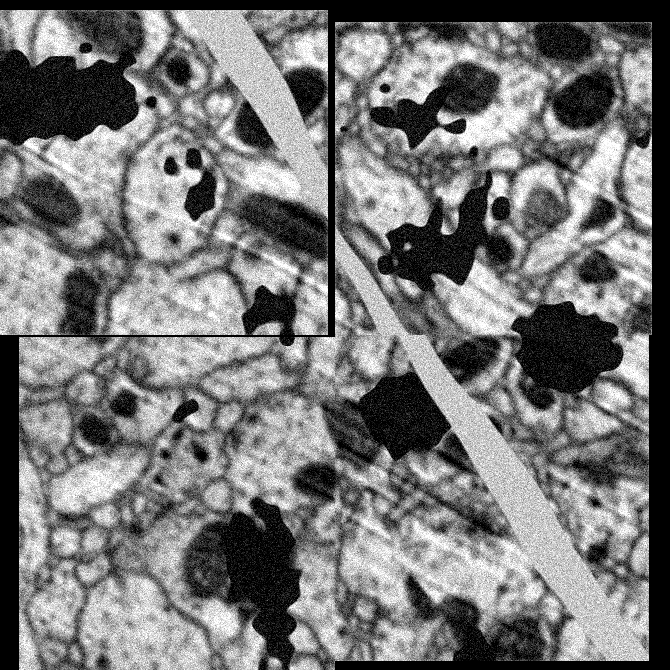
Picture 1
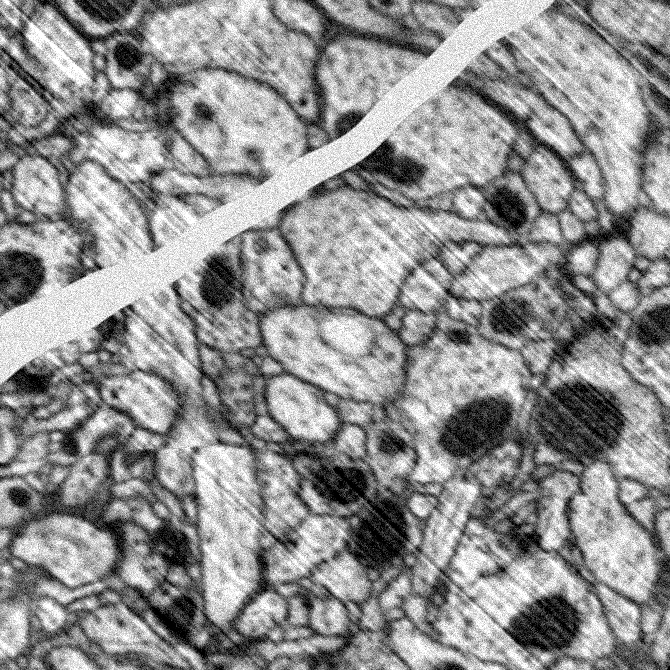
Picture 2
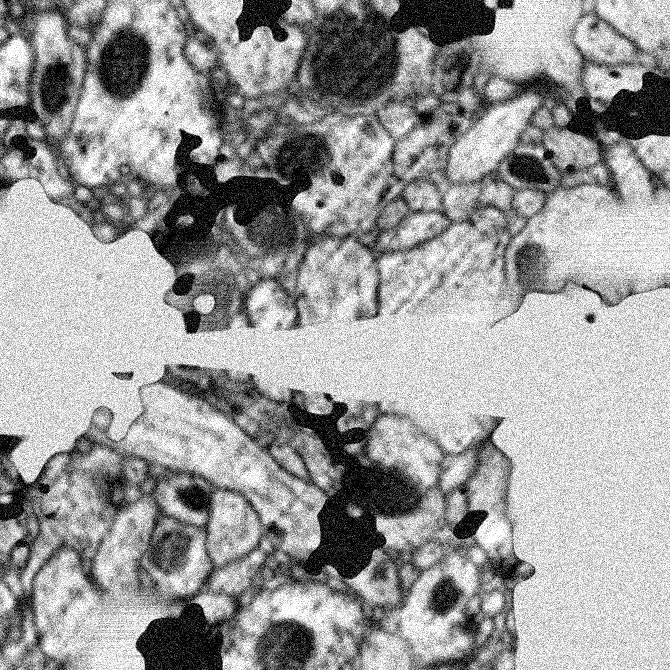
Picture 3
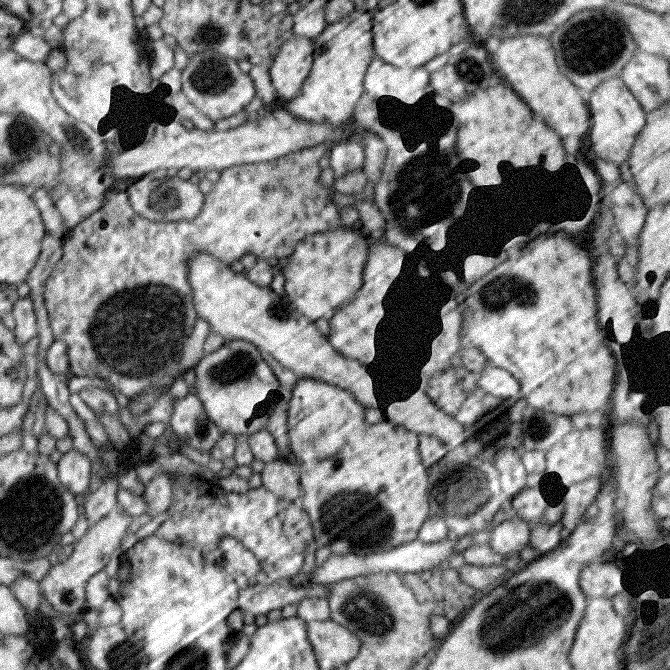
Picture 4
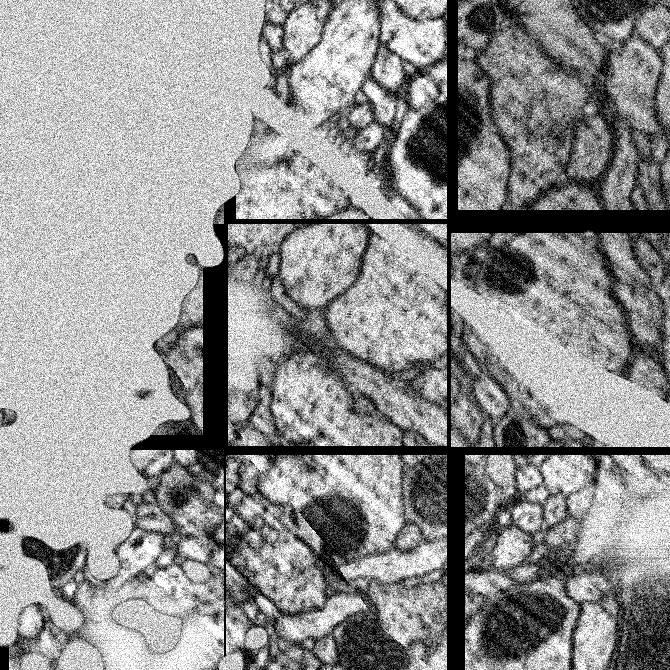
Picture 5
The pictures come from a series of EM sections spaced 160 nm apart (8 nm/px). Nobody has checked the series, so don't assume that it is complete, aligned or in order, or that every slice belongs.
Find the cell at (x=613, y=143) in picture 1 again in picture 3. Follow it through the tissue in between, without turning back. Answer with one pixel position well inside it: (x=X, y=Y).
(x=115, y=563)

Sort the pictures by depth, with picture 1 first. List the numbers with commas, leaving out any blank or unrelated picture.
1, 3, 2, 5, 4

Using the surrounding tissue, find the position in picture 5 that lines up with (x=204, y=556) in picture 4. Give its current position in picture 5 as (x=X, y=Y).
(x=215, y=589)

